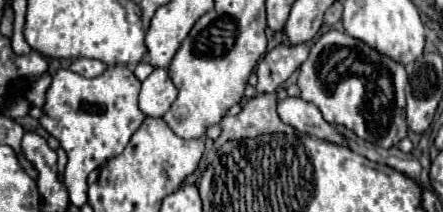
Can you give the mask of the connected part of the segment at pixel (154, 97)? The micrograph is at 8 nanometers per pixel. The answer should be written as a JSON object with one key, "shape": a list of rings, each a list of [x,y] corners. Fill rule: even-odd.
{"shape":[[[155,69],[141,85],[139,107],[145,117],[163,117],[175,99],[177,87],[173,85],[167,69]]]}

